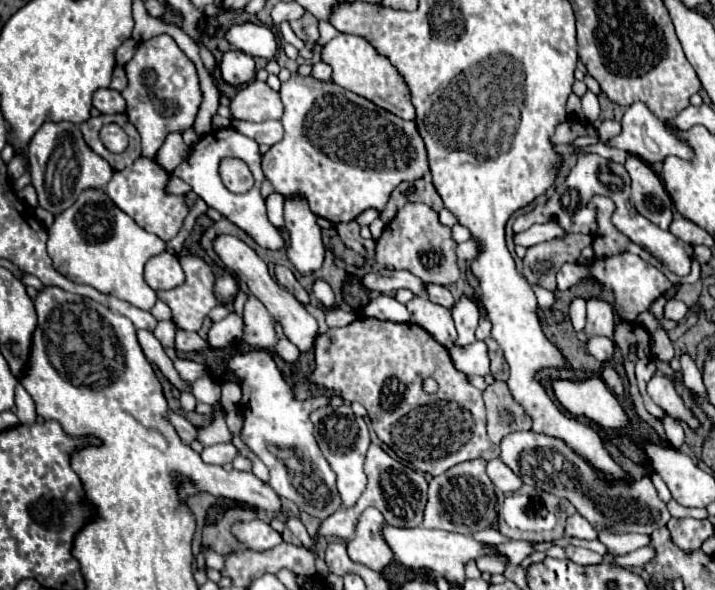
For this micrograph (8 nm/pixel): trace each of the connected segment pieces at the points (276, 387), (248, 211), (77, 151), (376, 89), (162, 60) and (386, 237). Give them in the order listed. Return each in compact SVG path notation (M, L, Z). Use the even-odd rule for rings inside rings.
M265 349L237 353L229 361L229 369L239 377L243 391L239 401L243 407L241 439L267 465L271 473L269 485L277 495L293 501L301 511L319 519L327 519L327 515L341 507L341 499L335 487L335 473L325 461L313 435L311 413L319 407L327 407L331 399L311 397L307 401L299 401L277 369L271 353Z
M233 127L229 129L219 129L219 131L211 131L207 135L203 135L193 147L191 147L191 153L189 157L173 171L175 175L179 175L183 181L187 181L193 191L213 209L217 209L225 219L229 219L231 223L235 223L239 229L243 229L259 247L265 247L265 249L271 249L271 251L279 251L285 247L285 241L281 237L281 233L269 223L267 219L267 209L265 209L265 199L261 195L261 183L265 179L263 175L263 169L261 169L261 155L259 155L259 149L257 149L257 143L253 139L247 139L245 135L241 135L239 131L235 131ZM225 157L235 157L235 159L241 159L247 163L247 167L251 169L253 177L255 177L255 185L251 191L247 193L231 193L223 183L221 183L221 177L219 177L219 163L225 159Z
M71 121L43 123L43 127L31 137L27 145L27 161L33 187L39 195L39 205L51 211L53 215L59 215L59 211L71 207L71 203L75 203L83 189L87 187L105 189L113 177L111 165L101 155L91 151L91 147L85 143L81 135L79 125Z
M341 33L323 47L323 61L333 67L333 83L347 87L349 91L373 101L375 105L399 115L401 119L415 121L415 107L411 103L411 93L401 73L381 55L367 39L357 35Z
M157 35L149 41L139 43L135 57L125 65L125 73L129 83L121 91L121 95L127 101L127 117L141 135L143 155L153 159L167 133L183 131L185 127L193 125L201 103L197 71L189 57L177 47L173 37ZM177 75L181 77L181 85L175 83Z
M407 203L397 211L389 225L385 225L379 239L375 239L375 261L381 267L407 269L423 281L437 285L451 285L459 279L461 271L457 265L457 243L451 237L451 229L445 227L437 213L425 203Z

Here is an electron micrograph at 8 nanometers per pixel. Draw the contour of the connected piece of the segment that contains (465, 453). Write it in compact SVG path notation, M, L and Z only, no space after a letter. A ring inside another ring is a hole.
M375 317L355 319L347 327L329 329L327 333L319 335L315 341L315 369L309 375L309 381L339 393L345 401L357 401L367 409L371 419L371 427L377 437L389 445L397 457L409 461L417 471L429 475L441 475L449 467L471 461L477 457L493 459L499 457L499 445L491 443L485 431L485 405L481 391L475 389L467 375L457 371L449 351L437 343L429 331L415 323L395 323L395 321L381 321ZM431 377L437 381L437 393L429 395L423 391L423 381Z

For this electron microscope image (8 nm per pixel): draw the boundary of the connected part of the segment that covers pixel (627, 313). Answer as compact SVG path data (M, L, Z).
M621 253L621 255L611 257L611 259L597 259L591 265L565 263L559 269L559 273L557 273L557 287L561 291L565 291L571 285L575 285L577 281L581 281L583 277L593 277L603 287L611 287L613 289L613 293L615 293L615 313L623 321L637 321L637 315L647 311L651 301L657 299L659 295L663 295L671 287L667 277L657 267L653 267L647 261L643 261L639 255L631 255L631 253Z

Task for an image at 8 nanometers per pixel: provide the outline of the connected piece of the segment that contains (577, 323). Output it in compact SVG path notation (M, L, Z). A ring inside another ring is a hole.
M575 297L571 303L569 303L569 319L575 327L575 331L585 331L585 325L587 325L587 315L585 315L585 299L583 297Z

